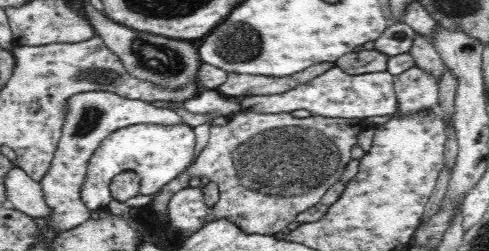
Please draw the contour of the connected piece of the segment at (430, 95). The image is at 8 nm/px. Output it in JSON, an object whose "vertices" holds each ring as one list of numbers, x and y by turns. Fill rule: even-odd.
{"vertices":[[414,64,404,73,396,75,394,90,399,106,399,115,436,109,439,104,437,78]]}

